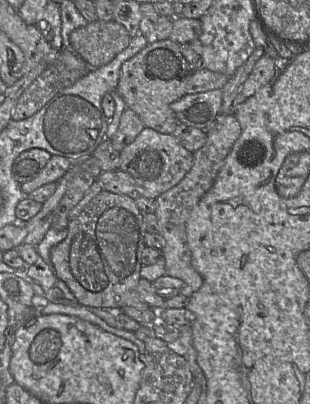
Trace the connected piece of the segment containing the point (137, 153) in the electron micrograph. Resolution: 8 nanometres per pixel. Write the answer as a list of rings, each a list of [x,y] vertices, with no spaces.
[[[145,127],[136,139],[120,152],[119,170],[129,173],[136,182],[136,196],[156,199],[176,186],[193,166],[193,153],[185,149],[173,134],[162,134]]]

